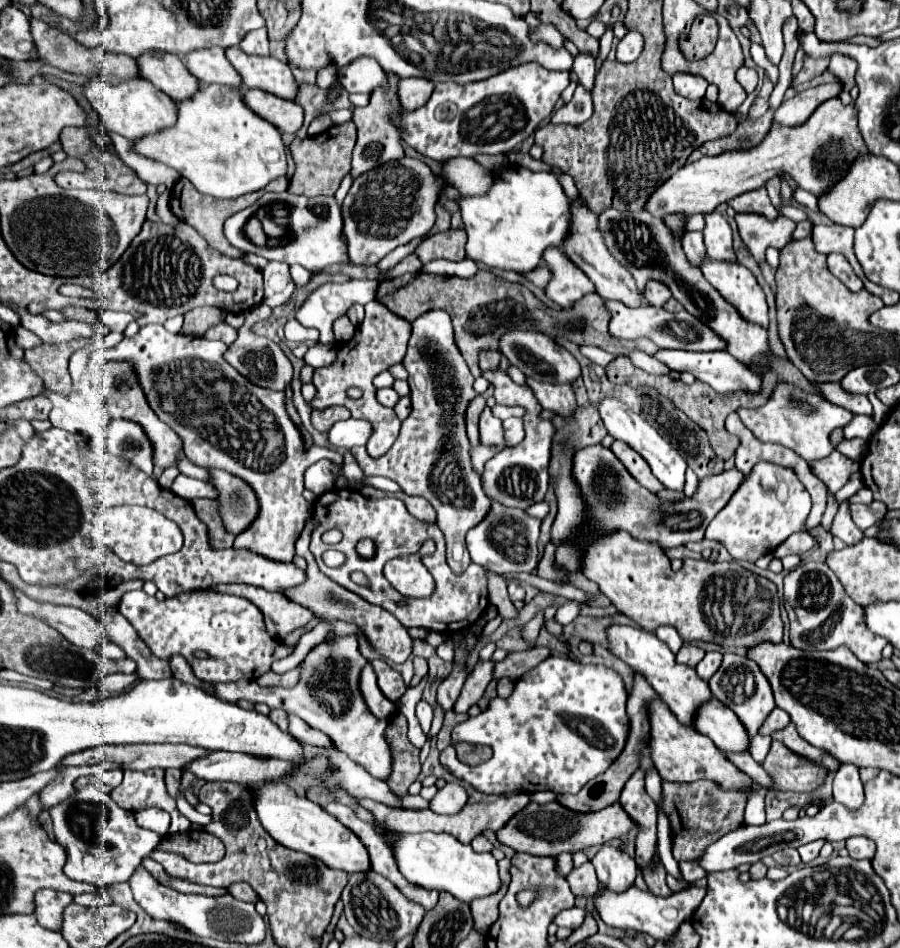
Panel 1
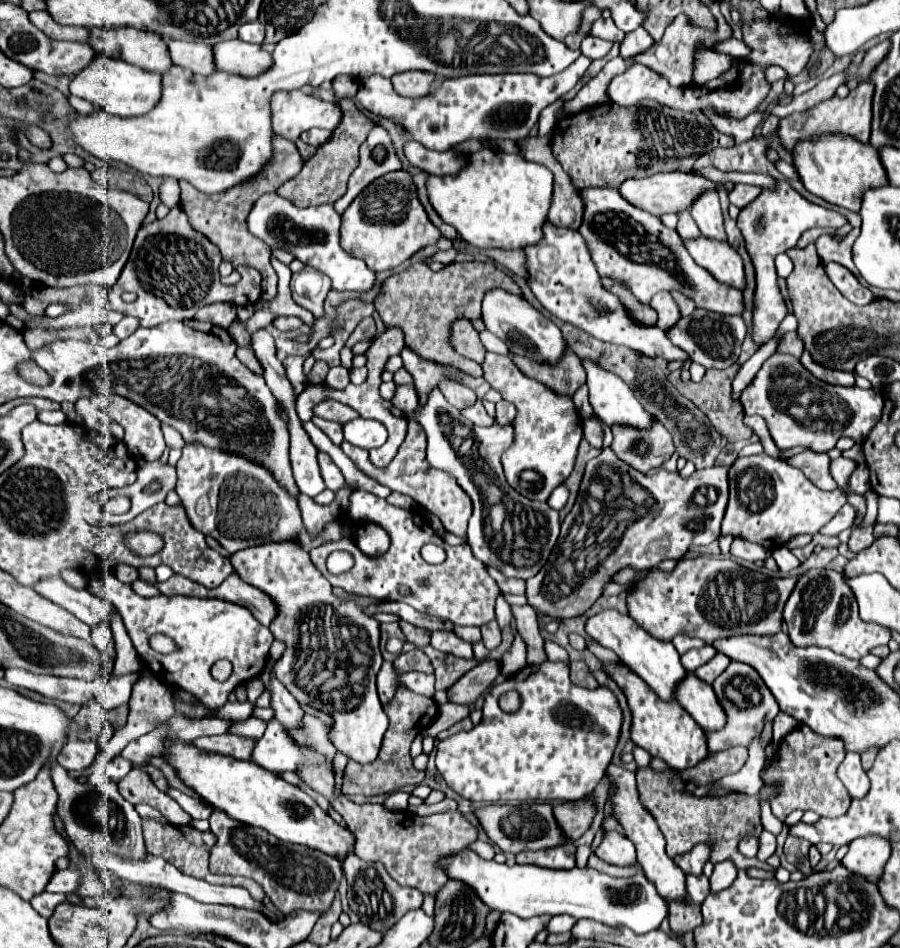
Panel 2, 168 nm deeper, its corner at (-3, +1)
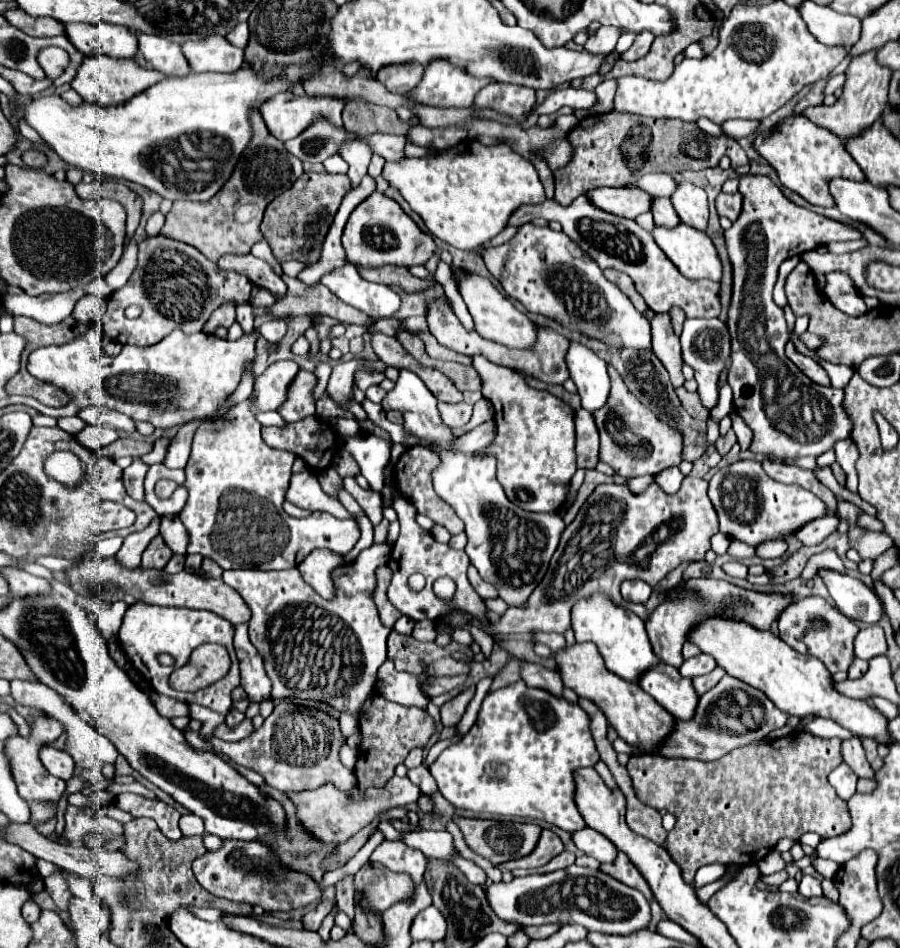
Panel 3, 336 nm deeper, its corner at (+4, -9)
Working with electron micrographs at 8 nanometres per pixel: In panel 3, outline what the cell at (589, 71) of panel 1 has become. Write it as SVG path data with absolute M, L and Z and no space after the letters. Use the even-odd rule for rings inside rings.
M601 26L585 44L585 50L591 50L593 54L611 54L615 50L615 44L621 36L621 30L617 26Z

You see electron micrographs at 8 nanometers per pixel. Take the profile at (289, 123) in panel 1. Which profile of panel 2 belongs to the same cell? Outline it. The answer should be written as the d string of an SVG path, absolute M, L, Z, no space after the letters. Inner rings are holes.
M302 90L274 92L272 96L272 128L286 140L298 140L310 128L334 130L342 112L332 102L322 102Z

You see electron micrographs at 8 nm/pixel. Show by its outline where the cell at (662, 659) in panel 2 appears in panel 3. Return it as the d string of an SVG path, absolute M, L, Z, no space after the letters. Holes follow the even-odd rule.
M595 592L589 598L579 600L571 608L571 628L575 632L577 642L595 642L599 654L605 660L605 666L613 674L629 682L635 682L635 678L639 678L639 674L647 670L647 666L655 666L655 662L659 662L651 650L643 620L631 610L617 606L609 596L601 592Z

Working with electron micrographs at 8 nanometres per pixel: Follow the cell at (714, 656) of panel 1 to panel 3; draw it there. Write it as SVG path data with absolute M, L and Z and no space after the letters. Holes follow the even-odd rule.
M717 666L711 674L707 674L707 676L699 676L699 678L693 678L693 688L695 688L695 692L701 696L701 694L705 694L707 690L711 690L711 688L713 688L723 676L725 676L725 670Z

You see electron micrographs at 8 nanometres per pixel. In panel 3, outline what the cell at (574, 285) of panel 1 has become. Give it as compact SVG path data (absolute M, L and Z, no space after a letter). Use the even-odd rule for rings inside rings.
M523 224L511 242L487 248L483 252L483 262L501 282L503 290L511 298L517 298L529 312L549 316L561 326L579 330L607 346L651 346L649 322L635 310L619 286L603 276L597 262L567 238L567 234L535 224Z

